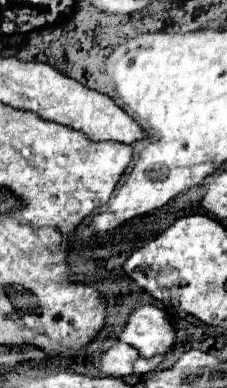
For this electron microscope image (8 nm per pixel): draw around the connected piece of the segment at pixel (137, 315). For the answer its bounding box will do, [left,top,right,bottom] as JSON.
[119,305,177,357]

